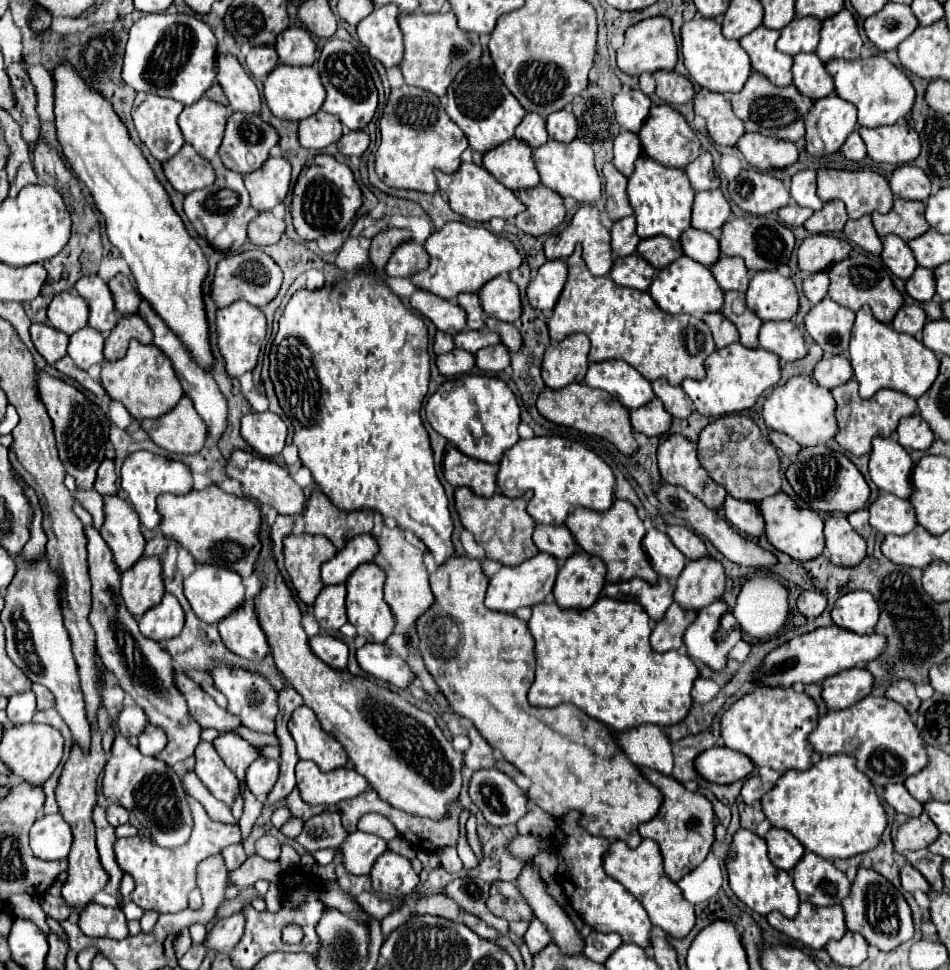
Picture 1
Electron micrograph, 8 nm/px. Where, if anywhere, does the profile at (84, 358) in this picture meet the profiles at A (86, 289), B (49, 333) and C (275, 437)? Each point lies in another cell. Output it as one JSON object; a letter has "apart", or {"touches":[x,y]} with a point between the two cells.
{"A":{"touches":[97,330]},"B":{"touches":[67,345]},"C":"apart"}

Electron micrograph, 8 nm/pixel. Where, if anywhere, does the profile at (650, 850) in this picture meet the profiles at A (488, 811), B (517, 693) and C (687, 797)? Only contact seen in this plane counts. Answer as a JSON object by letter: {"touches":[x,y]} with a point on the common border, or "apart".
{"A":"apart","B":{"touches":[626,843]},"C":{"touches":[661,857]}}

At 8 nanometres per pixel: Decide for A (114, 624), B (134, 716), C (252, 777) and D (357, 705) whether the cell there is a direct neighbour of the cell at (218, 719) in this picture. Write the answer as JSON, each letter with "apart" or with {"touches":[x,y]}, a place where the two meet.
{"A":{"touches":[186,701]},"B":"apart","C":"apart","D":"apart"}

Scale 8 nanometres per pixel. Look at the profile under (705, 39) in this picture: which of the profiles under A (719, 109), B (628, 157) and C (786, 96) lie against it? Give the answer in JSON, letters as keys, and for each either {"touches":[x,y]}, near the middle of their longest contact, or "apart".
{"A":{"touches":[719,92]},"B":"apart","C":{"touches":[743,86]}}

